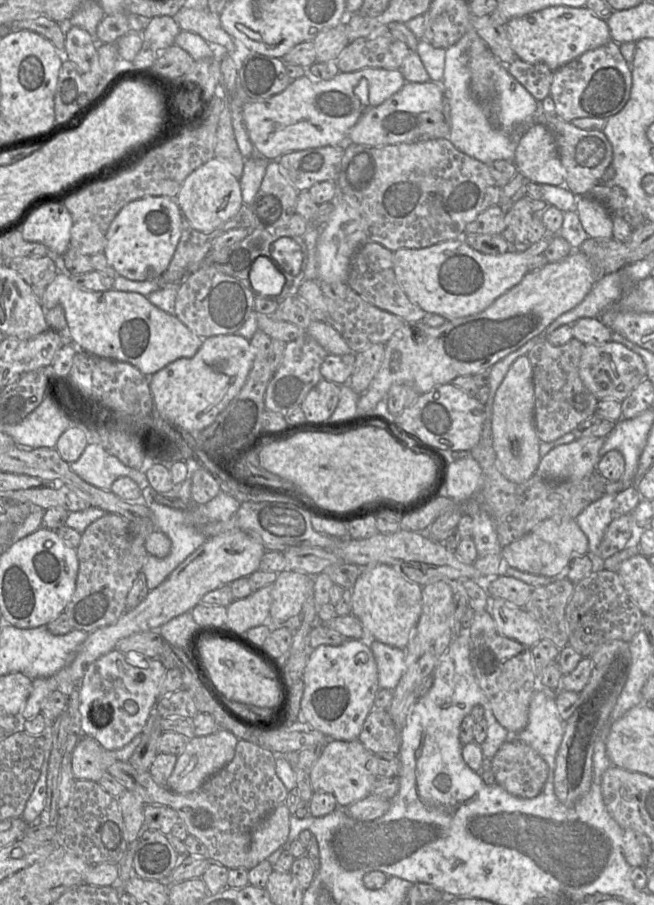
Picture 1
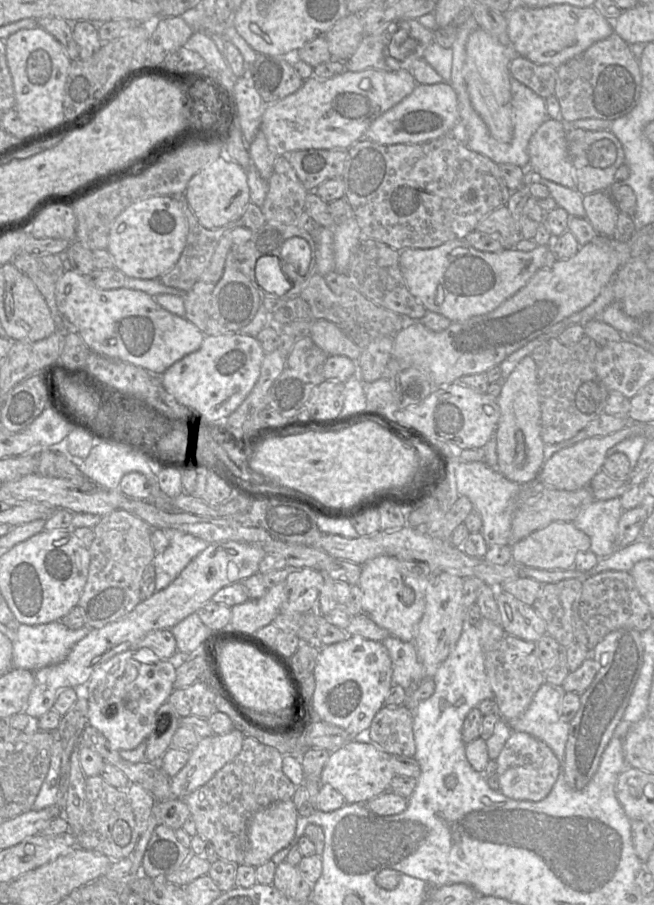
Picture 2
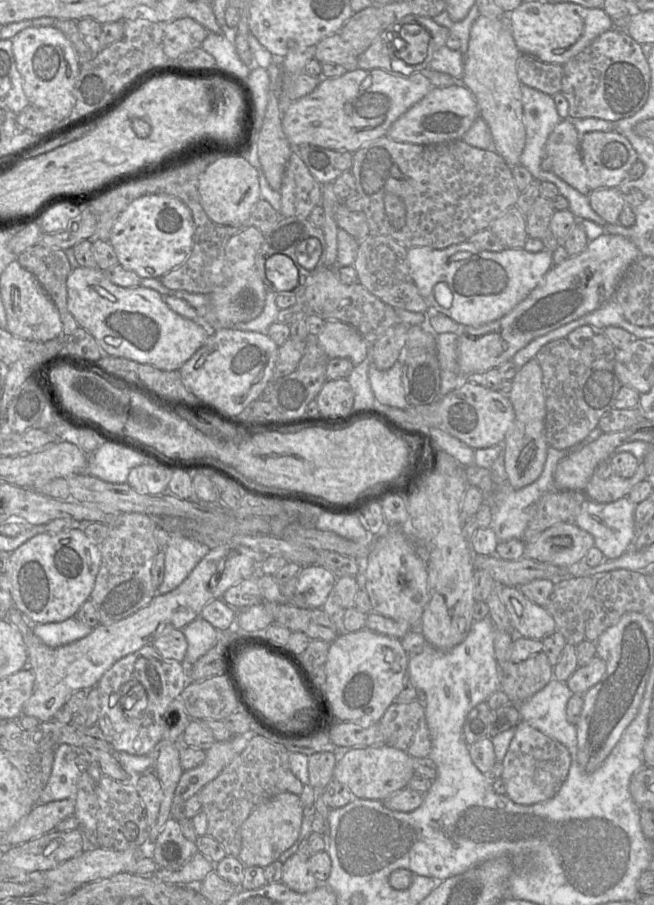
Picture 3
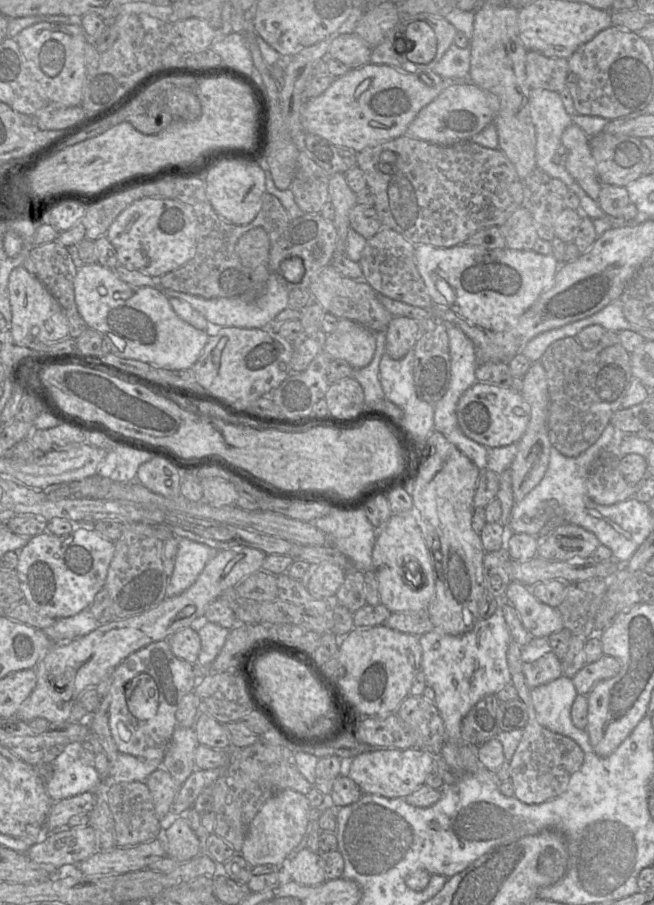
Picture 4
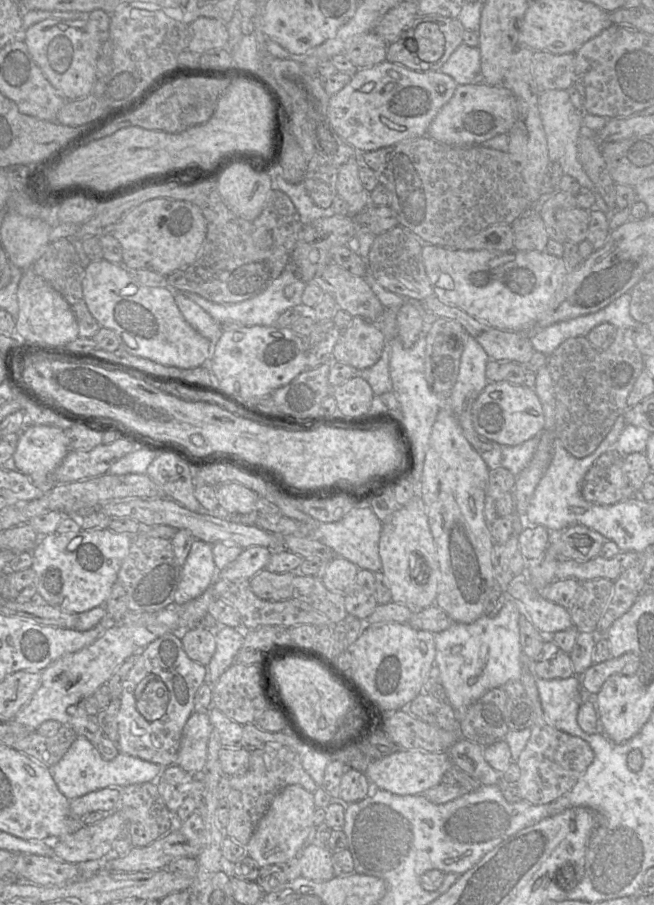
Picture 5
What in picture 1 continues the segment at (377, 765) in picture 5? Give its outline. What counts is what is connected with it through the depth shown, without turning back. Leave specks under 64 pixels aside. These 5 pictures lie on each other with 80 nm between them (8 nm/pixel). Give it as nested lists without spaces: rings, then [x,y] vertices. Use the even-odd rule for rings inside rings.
[[[329,740],[317,762],[309,770],[311,785],[315,792],[332,794],[339,808],[346,808],[355,801],[371,794],[374,783],[378,779],[370,771],[373,752],[365,748],[358,740]]]

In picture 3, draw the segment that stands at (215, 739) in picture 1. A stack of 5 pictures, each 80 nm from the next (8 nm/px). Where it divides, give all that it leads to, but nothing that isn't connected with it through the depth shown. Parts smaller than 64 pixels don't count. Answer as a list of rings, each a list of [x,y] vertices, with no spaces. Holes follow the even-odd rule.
[[[256,734],[234,735],[226,741],[216,741],[205,750],[206,757],[198,767],[184,771],[174,792],[173,804],[182,803],[197,795],[216,779],[247,746]]]

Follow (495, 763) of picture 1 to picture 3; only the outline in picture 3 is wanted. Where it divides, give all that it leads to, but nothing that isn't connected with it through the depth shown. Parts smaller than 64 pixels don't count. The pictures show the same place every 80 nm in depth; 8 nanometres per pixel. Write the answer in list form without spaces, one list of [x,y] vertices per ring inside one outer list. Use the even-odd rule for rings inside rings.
[[[520,722],[502,760],[501,778],[506,787],[506,796],[521,805],[532,805],[552,798],[566,780],[571,763],[572,759],[565,745],[528,723]]]

